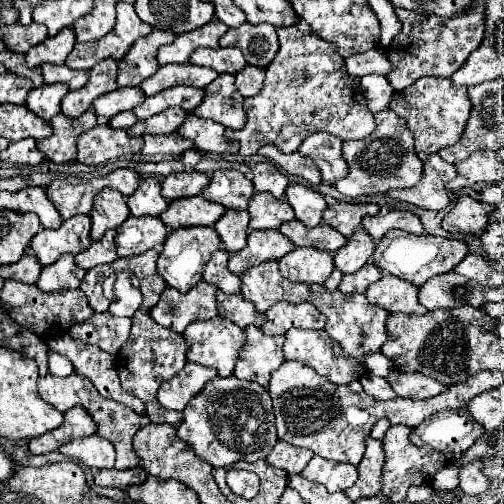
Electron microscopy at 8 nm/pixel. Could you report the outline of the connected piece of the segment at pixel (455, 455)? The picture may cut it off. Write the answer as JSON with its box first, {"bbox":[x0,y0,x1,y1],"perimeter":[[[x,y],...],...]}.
{"bbox":[410,410,484,462],"perimeter":[[[448,410],[436,416],[430,416],[420,426],[416,426],[410,434],[410,442],[416,446],[432,446],[442,452],[448,462],[456,462],[462,452],[466,452],[482,434],[484,426],[476,424],[468,410]]]}

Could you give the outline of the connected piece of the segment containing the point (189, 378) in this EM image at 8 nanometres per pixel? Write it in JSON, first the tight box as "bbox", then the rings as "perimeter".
{"bbox":[158,362,216,412],"perimeter":[[[188,362],[180,370],[180,374],[176,374],[174,378],[170,378],[168,382],[164,382],[160,386],[160,390],[158,390],[160,406],[164,406],[168,410],[178,410],[178,412],[184,410],[188,400],[196,392],[200,392],[200,388],[214,376],[216,376],[216,370]]]}

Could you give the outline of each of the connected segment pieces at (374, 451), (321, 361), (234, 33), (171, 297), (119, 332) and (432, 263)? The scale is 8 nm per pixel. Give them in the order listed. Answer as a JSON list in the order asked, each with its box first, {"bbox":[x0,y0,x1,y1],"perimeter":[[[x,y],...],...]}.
[{"bbox":[346,438,384,500],"perimeter":[[[368,438],[366,440],[366,454],[358,466],[358,480],[356,484],[346,492],[350,500],[376,496],[382,490],[382,466],[384,466],[384,450],[378,440]]]},{"bbox":[284,328,366,384],"perimeter":[[[292,328],[286,334],[284,358],[304,362],[334,384],[350,384],[366,372],[356,360],[348,360],[340,352],[340,346],[324,330]]]},{"bbox":[220,22,278,68],"perimeter":[[[244,22],[238,28],[230,28],[222,38],[220,46],[236,46],[242,50],[248,64],[264,68],[278,50],[276,28],[270,24]]]},{"bbox":[150,280,218,334],"perimeter":[[[204,280],[190,288],[186,294],[166,286],[150,314],[160,326],[182,334],[188,324],[196,320],[212,320],[218,314],[216,292],[218,288],[206,284]]]},{"bbox":[70,312,130,354],"perimeter":[[[110,312],[92,314],[86,322],[72,326],[70,336],[84,344],[98,346],[108,354],[118,354],[130,336],[130,318],[118,318]]]},{"bbox":[372,230,468,286],"perimeter":[[[390,230],[384,238],[376,244],[372,254],[372,264],[392,276],[408,280],[416,286],[422,286],[428,278],[436,274],[444,274],[452,270],[464,256],[468,254],[468,246],[464,240],[450,240],[450,238],[436,238],[430,234],[408,234],[404,230]]]}]

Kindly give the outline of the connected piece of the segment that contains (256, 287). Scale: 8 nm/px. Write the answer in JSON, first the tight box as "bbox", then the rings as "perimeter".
{"bbox":[240,262,308,312],"perimeter":[[[262,262],[260,266],[240,274],[242,278],[242,296],[250,300],[256,312],[266,312],[276,302],[306,302],[308,284],[290,282],[280,274],[278,262]]]}

